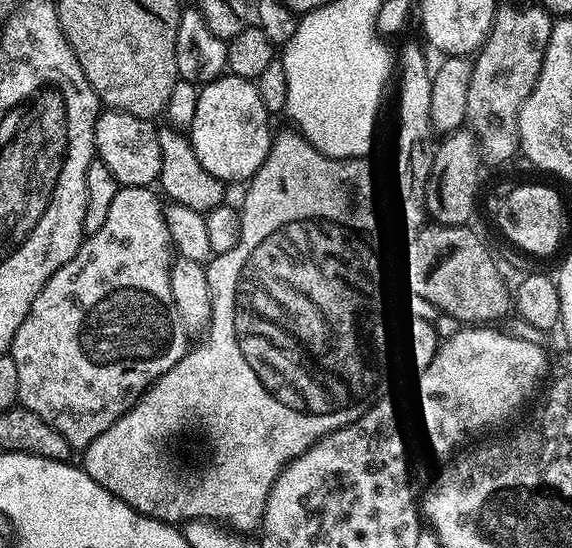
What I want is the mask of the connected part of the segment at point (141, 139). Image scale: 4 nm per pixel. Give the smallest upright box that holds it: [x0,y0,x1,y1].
[93,109,161,187]

